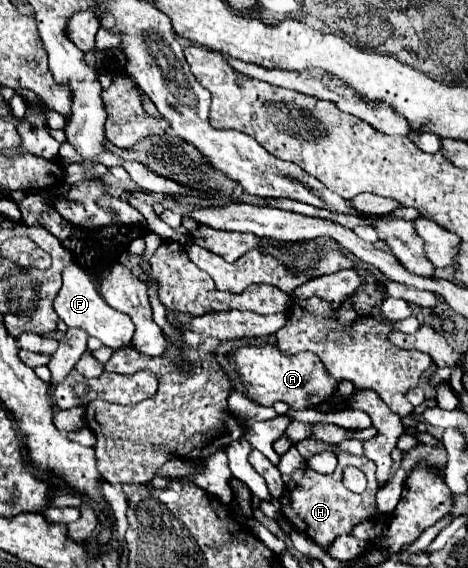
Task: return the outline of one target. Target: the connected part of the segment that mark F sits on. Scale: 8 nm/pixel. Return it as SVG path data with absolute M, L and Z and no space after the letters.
M76 263L68 265L62 269L62 289L58 291L58 297L54 301L54 311L58 313L58 317L68 325L68 327L82 327L86 329L92 337L98 337L104 345L112 347L114 351L120 347L128 347L134 335L134 323L130 321L130 317L110 309L110 305L106 305L106 301L102 301L94 281L90 279L90 275L78 267Z

